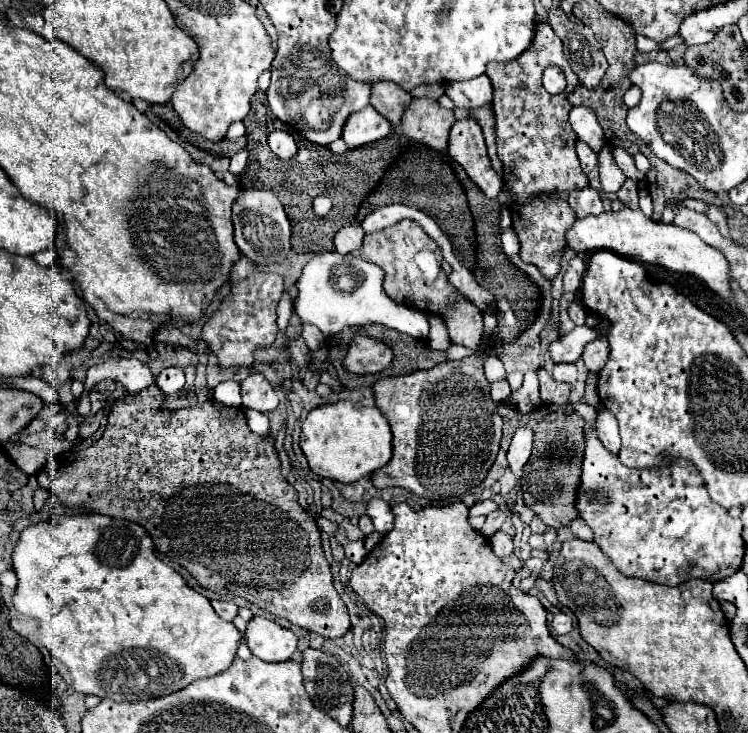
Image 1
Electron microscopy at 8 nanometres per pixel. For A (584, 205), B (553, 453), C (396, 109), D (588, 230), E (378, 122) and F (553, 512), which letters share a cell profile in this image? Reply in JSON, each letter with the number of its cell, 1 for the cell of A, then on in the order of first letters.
{"A":1,"B":2,"C":3,"D":4,"E":5,"F":2}

